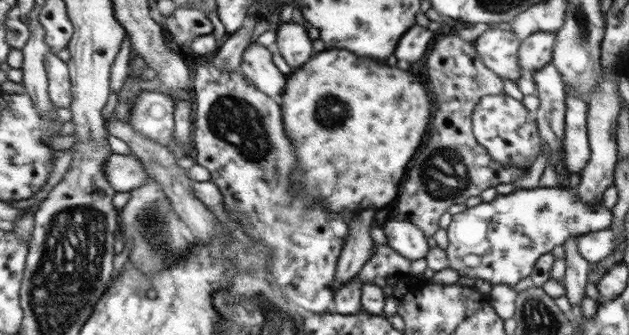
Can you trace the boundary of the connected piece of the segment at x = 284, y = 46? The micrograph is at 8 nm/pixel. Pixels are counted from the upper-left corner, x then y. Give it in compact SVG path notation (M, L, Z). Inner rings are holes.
M292 21L282 22L276 32L279 50L293 70L303 68L317 55L314 41L304 25Z

